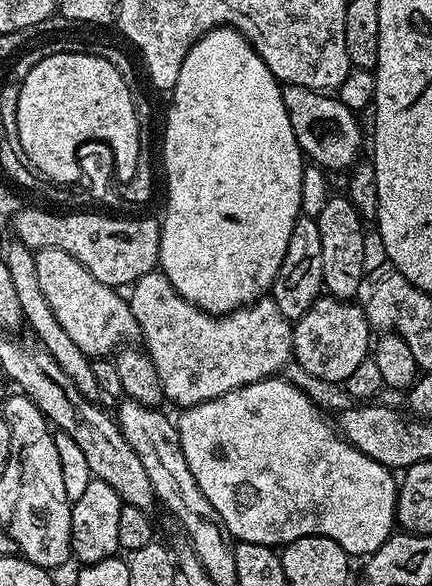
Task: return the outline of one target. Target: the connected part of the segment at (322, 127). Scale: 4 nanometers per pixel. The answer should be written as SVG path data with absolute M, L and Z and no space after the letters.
M289 85L284 89L284 100L290 115L290 127L294 127L294 139L301 153L311 164L325 171L331 169L351 170L361 160L360 148L365 148L366 133L360 130L357 114L340 102L339 96L328 91Z

